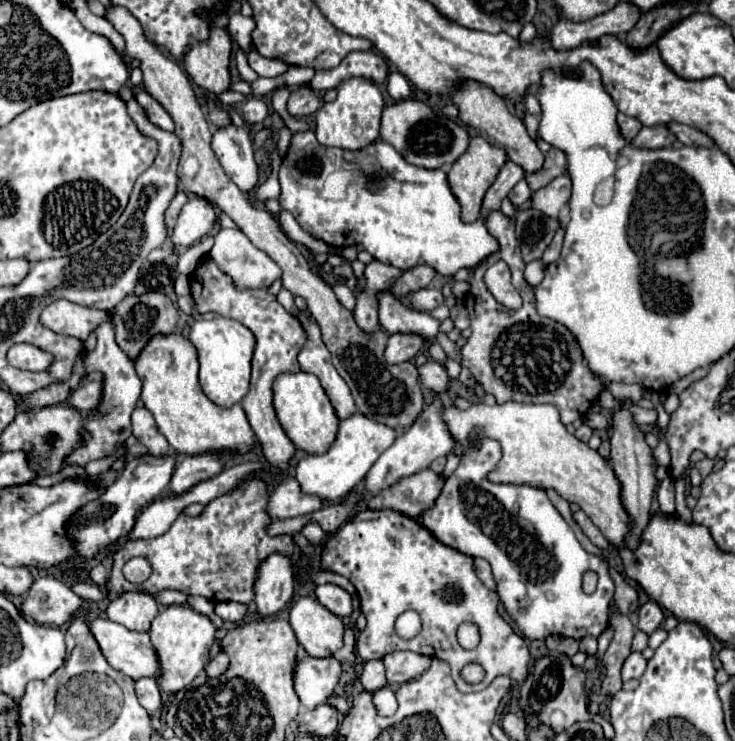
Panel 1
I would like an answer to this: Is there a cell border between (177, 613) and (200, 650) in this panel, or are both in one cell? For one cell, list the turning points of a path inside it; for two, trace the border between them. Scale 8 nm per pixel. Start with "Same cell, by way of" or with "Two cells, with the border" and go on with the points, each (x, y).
Same cell, by way of (199, 645)

